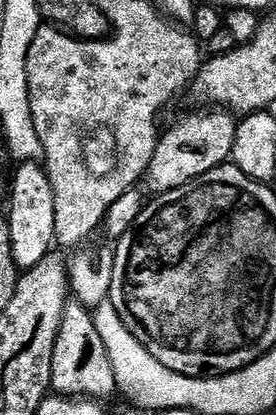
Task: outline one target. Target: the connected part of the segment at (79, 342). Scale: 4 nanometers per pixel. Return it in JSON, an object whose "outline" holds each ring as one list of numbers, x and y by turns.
{"outline":[[76,303,73,306,65,306,62,311,64,319,60,321,60,348,57,350,57,358,54,363,53,388,63,397,75,399,103,399,102,397,115,395,118,388,118,379,113,373,113,365,110,362,104,339,97,329,96,320,93,314,83,305]]}

